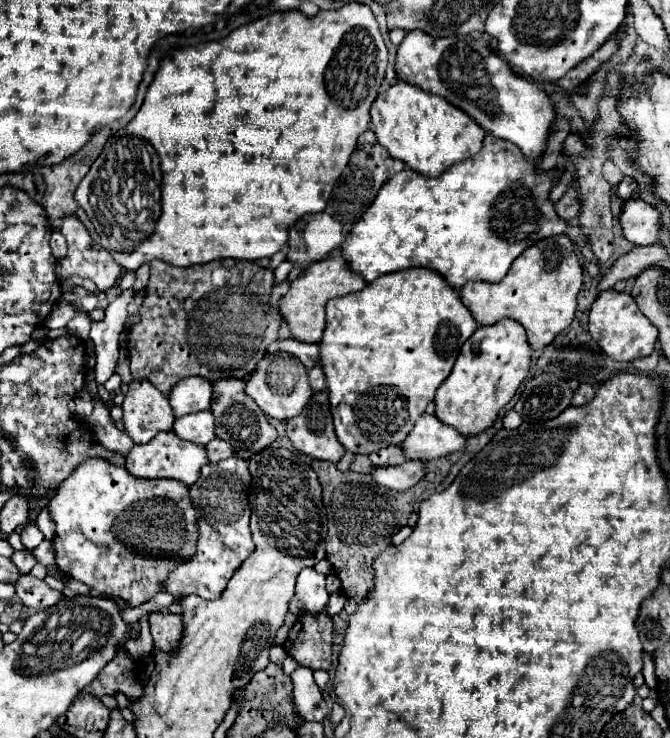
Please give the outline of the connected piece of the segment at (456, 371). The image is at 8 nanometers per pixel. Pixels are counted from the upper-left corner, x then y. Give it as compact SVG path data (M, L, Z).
M500 319L492 325L480 325L476 333L462 345L452 373L436 391L436 397L434 397L436 417L448 425L454 425L464 435L480 433L482 429L490 427L496 421L500 409L514 397L516 389L520 387L520 383L526 379L530 371L530 361L532 361L532 347L528 345L526 329L518 321Z

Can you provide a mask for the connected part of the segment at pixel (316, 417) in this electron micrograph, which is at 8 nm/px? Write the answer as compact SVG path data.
M326 391L314 393L302 413L286 421L286 435L298 451L314 459L338 463L346 451L336 439Z

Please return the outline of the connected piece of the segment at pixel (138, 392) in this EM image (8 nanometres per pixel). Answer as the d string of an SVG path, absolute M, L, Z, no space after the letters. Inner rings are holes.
M132 379L122 403L124 429L134 443L148 443L158 431L172 429L170 401L144 379Z

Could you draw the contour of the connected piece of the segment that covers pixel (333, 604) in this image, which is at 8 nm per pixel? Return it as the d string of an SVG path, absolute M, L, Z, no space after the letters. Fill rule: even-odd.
M342 593L330 595L330 601L328 601L328 613L330 613L330 617L336 615L336 613L340 613L344 609L344 603L346 603L346 597Z

